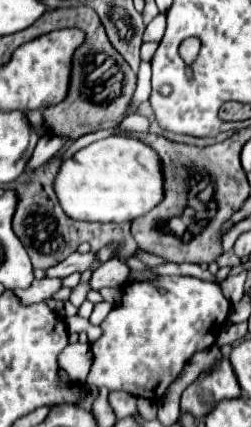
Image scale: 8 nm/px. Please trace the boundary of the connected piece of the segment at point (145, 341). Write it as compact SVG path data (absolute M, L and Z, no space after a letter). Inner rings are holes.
M153 277L127 283L121 303L101 323L103 335L91 343L93 365L87 383L161 401L187 361L197 351L215 345L229 309L231 303L223 297L221 287L197 277ZM161 287L167 289L167 295L159 293Z

